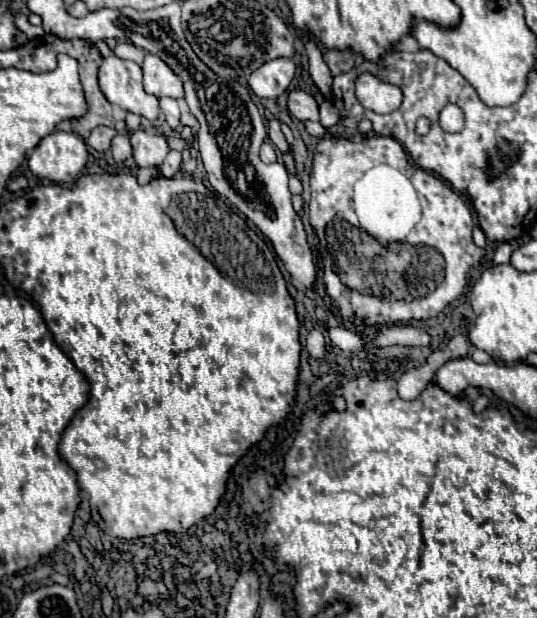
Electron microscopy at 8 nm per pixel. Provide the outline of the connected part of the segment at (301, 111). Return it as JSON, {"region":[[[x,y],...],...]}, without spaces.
{"region":[[[291,89],[287,93],[287,109],[293,117],[297,117],[299,121],[319,121],[319,111],[317,111],[317,101],[301,91],[301,89]]]}

